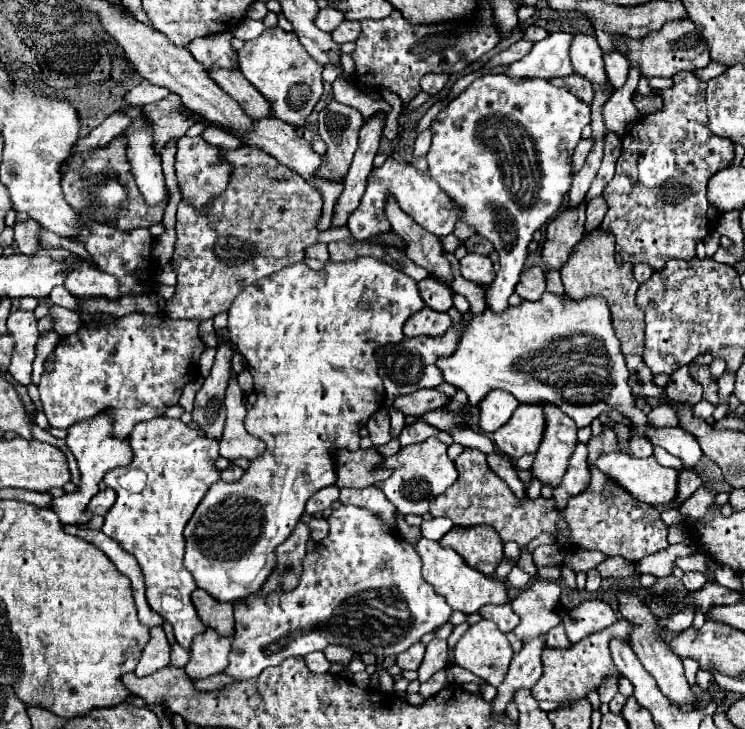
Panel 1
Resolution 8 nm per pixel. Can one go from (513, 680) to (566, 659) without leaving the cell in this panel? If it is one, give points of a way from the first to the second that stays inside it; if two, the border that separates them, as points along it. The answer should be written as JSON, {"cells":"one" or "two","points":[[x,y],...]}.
{"cells":"two","points":[[531,688],[536,686],[536,683],[538,683],[540,677],[542,677],[543,675],[543,665],[541,658],[543,650],[547,646]]}

